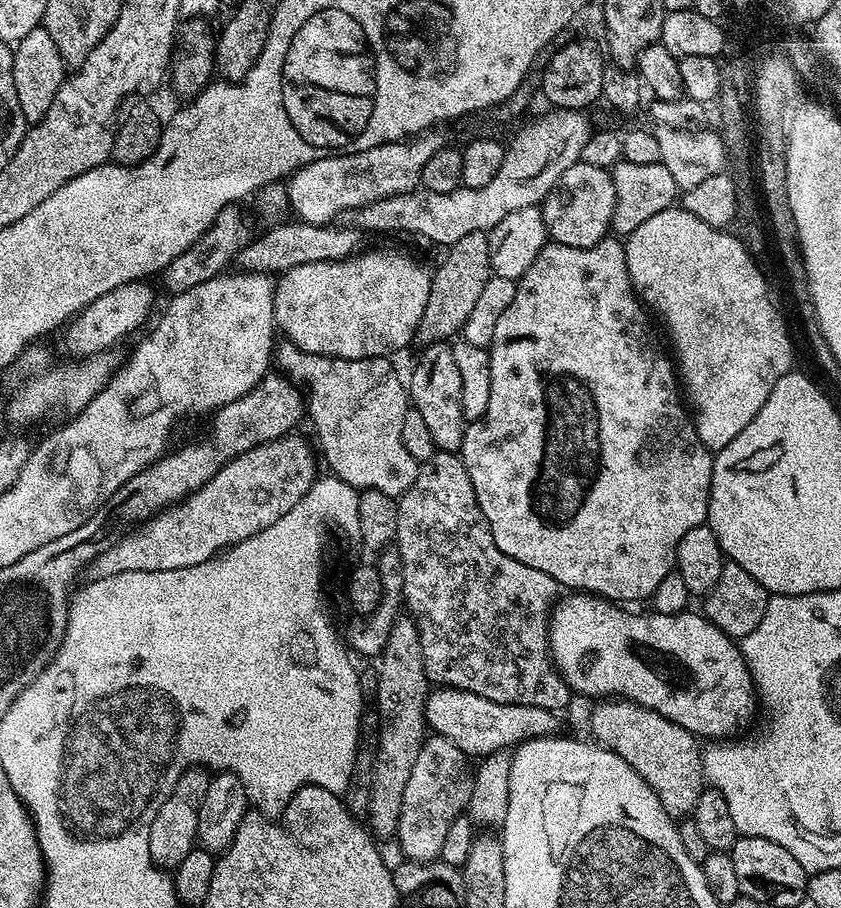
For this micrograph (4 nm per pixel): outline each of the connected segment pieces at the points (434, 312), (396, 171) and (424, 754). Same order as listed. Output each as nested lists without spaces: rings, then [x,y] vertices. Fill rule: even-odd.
[[[471,231],[458,242],[449,245],[447,252],[444,262],[438,270],[433,271],[428,302],[416,330],[415,337],[424,346],[443,343],[455,337],[463,329],[471,308],[479,297],[479,292],[491,276],[487,233]]]
[[[429,130],[420,133],[418,136],[413,136],[411,139],[396,140],[392,144],[374,146],[370,150],[331,156],[330,158],[315,160],[309,164],[303,164],[286,180],[289,209],[299,219],[305,220],[308,224],[330,224],[341,214],[353,212],[355,208],[365,208],[382,198],[390,198],[403,192],[411,192],[421,183],[420,175],[423,167],[426,166],[426,162],[430,162],[441,148],[445,147],[445,144],[446,140],[444,140],[440,130]]]
[[[429,735],[419,751],[417,761],[414,762],[406,789],[403,790],[396,842],[399,842],[405,859],[434,860],[436,857],[432,852],[439,857],[440,853],[436,848],[442,848],[450,823],[460,816],[456,808],[462,812],[464,809],[460,804],[467,808],[471,789],[472,768],[465,753],[445,736]]]

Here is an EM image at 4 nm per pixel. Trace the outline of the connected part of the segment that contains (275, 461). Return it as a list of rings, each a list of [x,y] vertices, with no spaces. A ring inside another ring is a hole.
[[[296,434],[271,440],[269,444],[259,444],[256,448],[243,452],[235,460],[222,465],[218,474],[214,474],[214,478],[206,482],[206,486],[202,486],[196,492],[191,492],[178,503],[162,509],[150,519],[137,523],[131,530],[125,531],[128,533],[124,537],[121,535],[113,539],[108,549],[100,552],[88,564],[87,579],[93,581],[127,572],[182,570],[190,566],[198,566],[205,564],[213,556],[223,552],[225,548],[231,548],[233,544],[242,542],[246,538],[257,536],[262,530],[266,530],[266,526],[278,522],[278,518],[290,514],[290,510],[294,510],[294,506],[302,502],[302,498],[318,478],[317,457],[314,452],[313,456],[311,450],[308,449],[307,442],[299,440]]]

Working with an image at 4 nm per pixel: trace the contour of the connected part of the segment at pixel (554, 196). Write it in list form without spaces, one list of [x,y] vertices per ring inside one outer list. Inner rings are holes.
[[[577,162],[562,174],[542,205],[549,237],[555,243],[589,248],[609,235],[614,214],[614,182],[607,168]]]

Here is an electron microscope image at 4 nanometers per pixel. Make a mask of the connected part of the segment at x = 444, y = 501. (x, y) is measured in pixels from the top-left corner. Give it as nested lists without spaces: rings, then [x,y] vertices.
[[[455,452],[432,453],[431,458],[420,464],[418,478],[414,478],[414,486],[406,490],[398,498],[398,530],[394,547],[401,556],[401,576],[404,579],[403,603],[406,605],[407,615],[412,617],[418,626],[418,638],[422,642],[422,662],[429,681],[436,686],[461,688],[467,692],[478,694],[482,698],[490,698],[490,702],[503,704],[529,704],[542,706],[546,710],[559,713],[574,699],[574,693],[568,683],[560,676],[556,663],[552,660],[552,651],[548,649],[548,618],[553,604],[558,599],[558,585],[550,574],[542,574],[542,570],[534,570],[534,566],[526,566],[510,554],[502,554],[494,542],[494,534],[478,506],[478,498],[474,494],[474,482],[470,482],[470,474],[466,474],[464,461]]]

